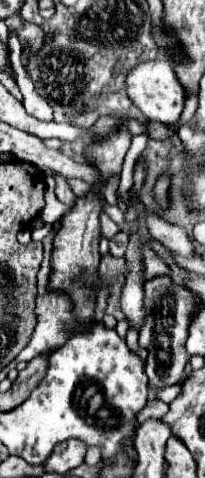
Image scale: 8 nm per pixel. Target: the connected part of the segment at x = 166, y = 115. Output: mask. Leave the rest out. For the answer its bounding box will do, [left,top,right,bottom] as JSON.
[126,58,186,126]

